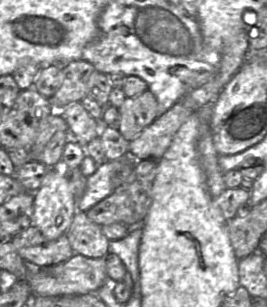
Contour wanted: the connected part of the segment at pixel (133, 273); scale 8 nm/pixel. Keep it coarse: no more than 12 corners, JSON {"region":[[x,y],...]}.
{"region":[[144,221],[127,226],[125,238],[109,241],[133,283],[140,283],[138,254]]}

